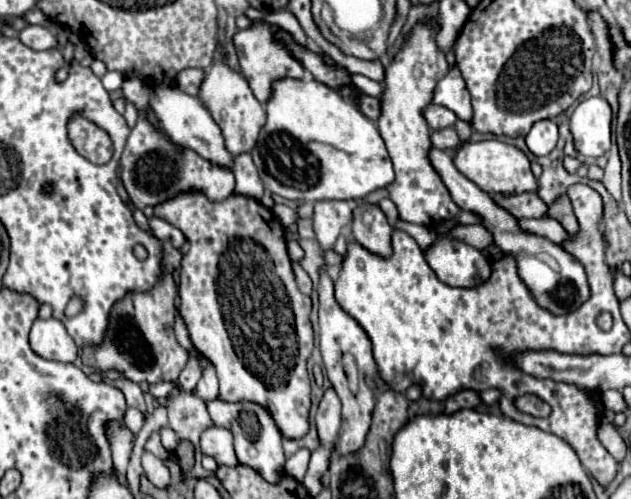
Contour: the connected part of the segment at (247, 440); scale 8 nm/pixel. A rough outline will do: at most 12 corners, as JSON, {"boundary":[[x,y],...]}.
{"boundary":[[207,401],[235,437],[239,463],[267,481],[283,473],[279,427],[251,401]]}

